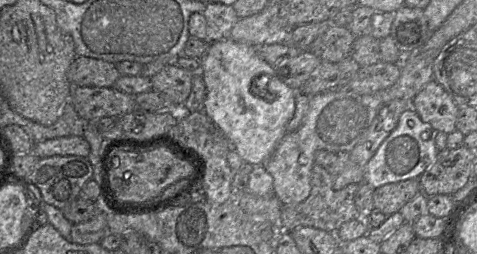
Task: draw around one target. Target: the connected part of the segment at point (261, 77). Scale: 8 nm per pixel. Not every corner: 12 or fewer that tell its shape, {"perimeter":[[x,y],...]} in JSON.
{"perimeter":[[229,37],[201,58],[203,111],[244,162],[287,134],[296,91]]}

